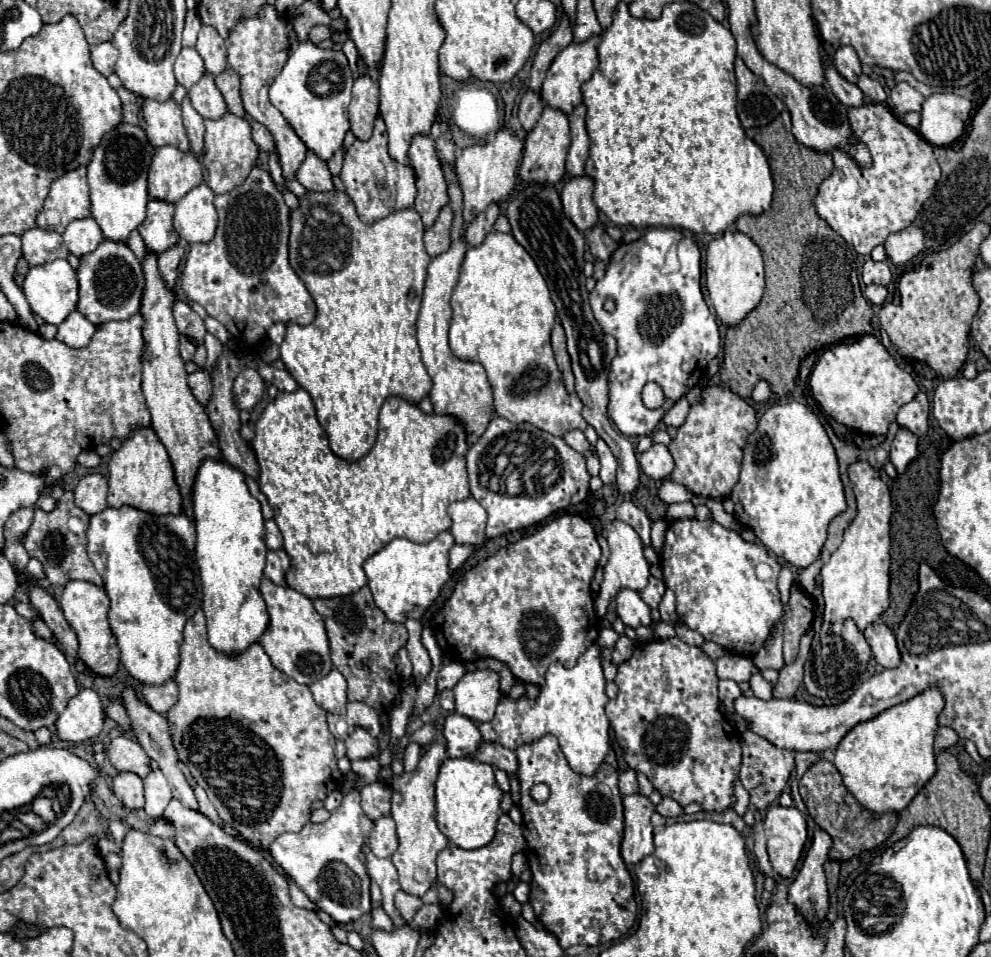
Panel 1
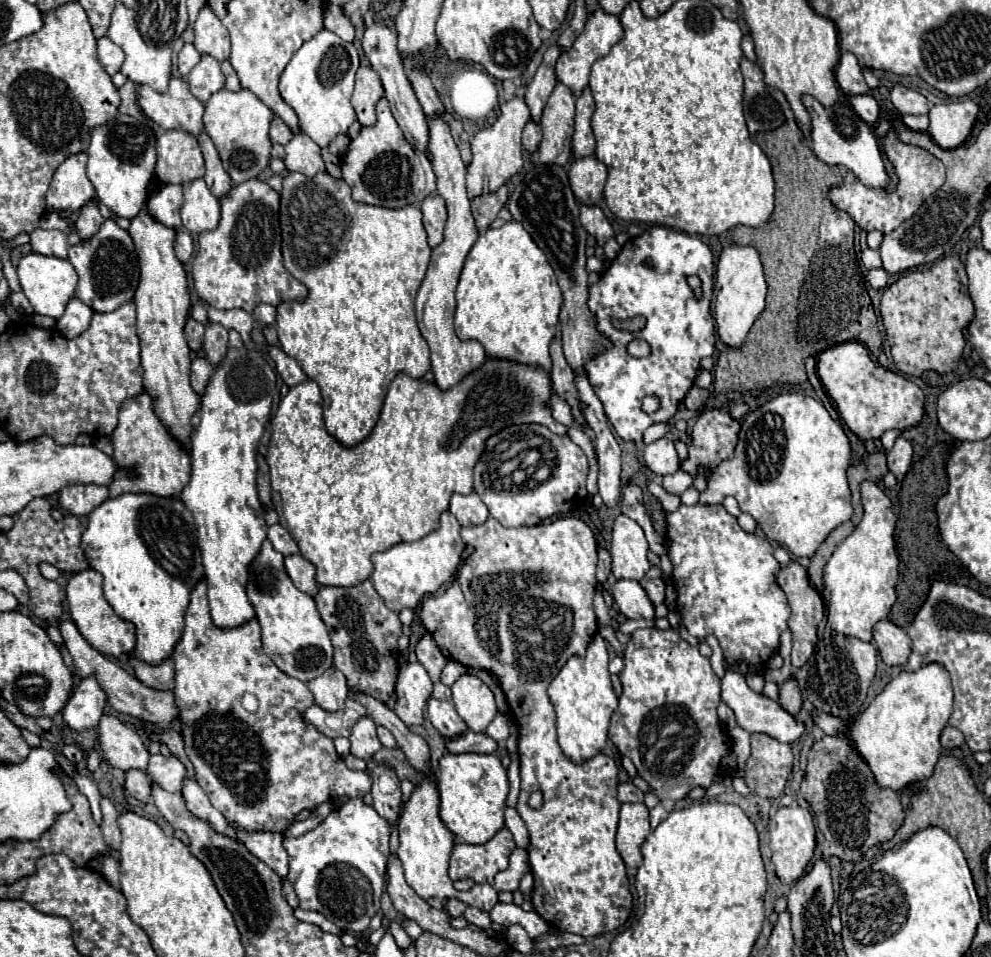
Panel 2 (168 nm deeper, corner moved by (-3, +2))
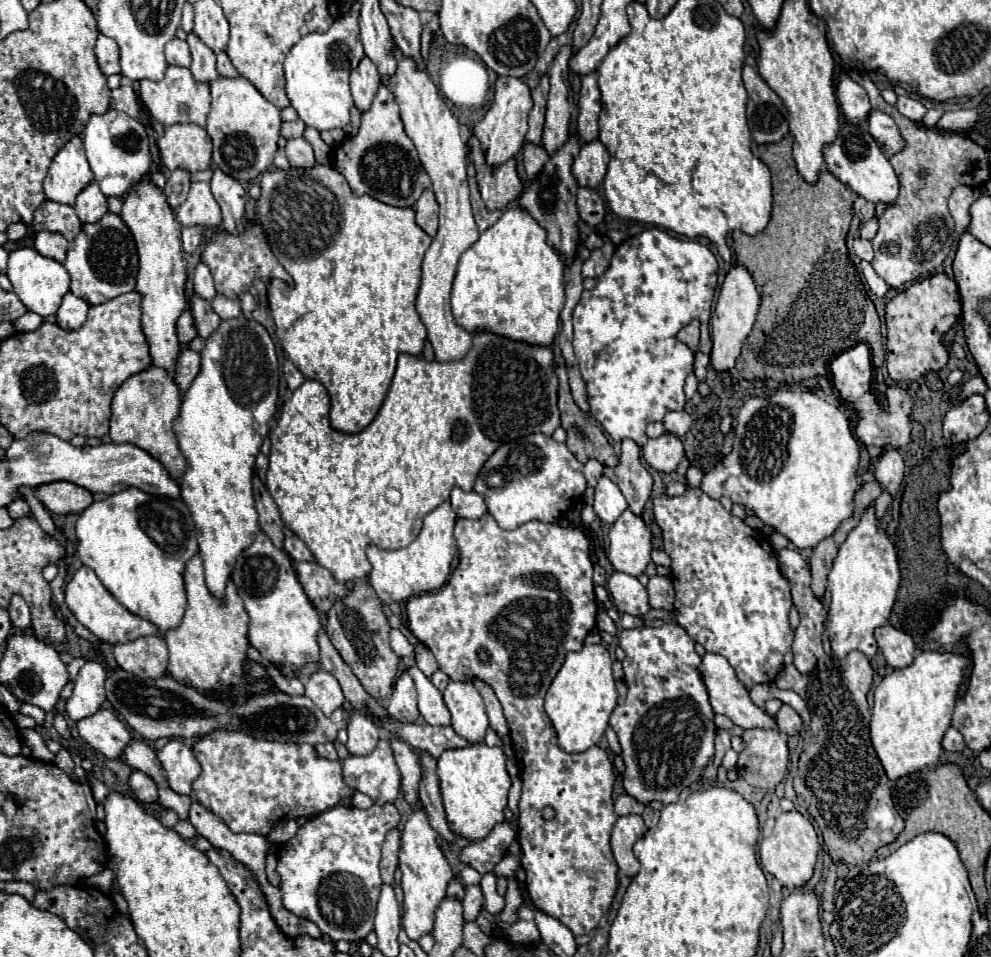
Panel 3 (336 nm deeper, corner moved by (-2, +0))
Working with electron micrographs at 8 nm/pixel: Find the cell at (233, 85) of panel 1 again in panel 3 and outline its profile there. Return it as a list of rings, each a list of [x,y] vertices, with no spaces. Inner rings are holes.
[[[220,51],[220,53],[218,53],[218,63],[216,63],[216,69],[218,69],[218,73],[220,73],[222,77],[234,77],[234,75],[238,75],[236,67],[232,65],[232,61],[228,59],[228,55],[226,55],[224,51]]]

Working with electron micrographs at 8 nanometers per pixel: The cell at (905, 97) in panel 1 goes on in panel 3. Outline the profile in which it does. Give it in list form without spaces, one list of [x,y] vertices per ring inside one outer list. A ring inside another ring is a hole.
[[[898,97],[896,107],[904,117],[908,117],[910,121],[916,121],[916,123],[920,123],[922,117],[926,115],[926,107],[912,97]]]

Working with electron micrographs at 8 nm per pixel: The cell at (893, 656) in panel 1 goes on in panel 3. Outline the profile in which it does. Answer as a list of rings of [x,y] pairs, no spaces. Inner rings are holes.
[[[884,625],[876,631],[876,641],[886,663],[894,669],[908,667],[914,661],[916,643],[908,633],[894,629],[892,625]]]

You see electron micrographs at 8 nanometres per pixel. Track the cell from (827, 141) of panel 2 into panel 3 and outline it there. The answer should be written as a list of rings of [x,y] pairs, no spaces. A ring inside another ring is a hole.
[[[842,123],[836,141],[824,149],[824,159],[826,159],[826,167],[830,169],[830,173],[836,175],[856,195],[872,203],[886,203],[888,207],[896,203],[898,187],[900,187],[898,177],[888,157],[882,153],[880,145],[872,139],[866,127],[854,127],[854,125]]]

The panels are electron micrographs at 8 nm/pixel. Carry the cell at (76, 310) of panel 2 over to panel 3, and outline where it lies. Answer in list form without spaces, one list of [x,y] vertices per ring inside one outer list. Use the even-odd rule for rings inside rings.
[[[66,293],[64,299],[62,299],[62,305],[56,313],[58,325],[62,329],[78,329],[86,321],[88,309],[90,309],[90,305],[84,299],[80,299],[72,293]]]

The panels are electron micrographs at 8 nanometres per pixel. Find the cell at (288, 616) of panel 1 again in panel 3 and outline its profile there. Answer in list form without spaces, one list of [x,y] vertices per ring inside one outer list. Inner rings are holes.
[[[258,533],[254,543],[238,555],[232,571],[232,581],[250,617],[248,641],[260,651],[266,661],[292,667],[302,667],[306,663],[318,661],[318,613],[308,601],[302,585],[298,583],[290,559],[282,551],[278,551],[278,547],[274,547],[270,539],[266,539],[266,535]]]

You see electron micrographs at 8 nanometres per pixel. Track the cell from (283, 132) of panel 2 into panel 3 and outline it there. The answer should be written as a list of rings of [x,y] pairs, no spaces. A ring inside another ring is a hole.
[[[296,119],[292,123],[284,121],[282,123],[282,137],[286,137],[286,139],[290,139],[290,137],[302,137],[304,129],[306,129],[306,125],[304,125],[302,119]]]

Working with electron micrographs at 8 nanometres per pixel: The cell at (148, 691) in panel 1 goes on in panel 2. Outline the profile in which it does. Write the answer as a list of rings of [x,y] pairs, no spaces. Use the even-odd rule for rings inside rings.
[[[131,657],[131,665],[135,669],[137,679],[141,683],[145,683],[147,687],[157,689],[157,691],[173,691],[173,687],[175,687],[175,667],[173,667],[171,659],[167,659],[159,667],[151,667],[151,665],[141,663],[141,661]]]

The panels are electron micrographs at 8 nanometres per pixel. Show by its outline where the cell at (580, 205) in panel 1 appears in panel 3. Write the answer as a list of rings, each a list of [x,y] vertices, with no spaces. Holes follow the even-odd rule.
[[[598,139],[584,143],[572,165],[572,173],[578,185],[596,189],[606,175],[608,161],[610,161],[610,153]]]

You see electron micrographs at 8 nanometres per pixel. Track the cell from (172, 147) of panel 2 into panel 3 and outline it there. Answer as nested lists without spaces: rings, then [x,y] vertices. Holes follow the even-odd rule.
[[[194,123],[170,125],[158,139],[162,163],[174,171],[178,167],[192,173],[208,169],[212,161],[212,139],[206,129]]]

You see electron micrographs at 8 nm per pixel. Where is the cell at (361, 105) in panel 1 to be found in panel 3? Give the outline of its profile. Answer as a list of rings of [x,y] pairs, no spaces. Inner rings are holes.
[[[364,57],[360,65],[350,73],[350,89],[352,89],[354,105],[358,107],[358,111],[370,109],[380,83],[382,81],[380,81],[380,73],[376,65],[368,57]]]

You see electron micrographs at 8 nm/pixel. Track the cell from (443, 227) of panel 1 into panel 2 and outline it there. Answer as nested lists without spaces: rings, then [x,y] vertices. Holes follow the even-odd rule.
[[[433,193],[431,197],[423,199],[421,211],[423,211],[423,227],[429,237],[427,243],[433,249],[443,243],[443,233],[445,233],[445,223],[447,223],[447,205],[443,197]]]

